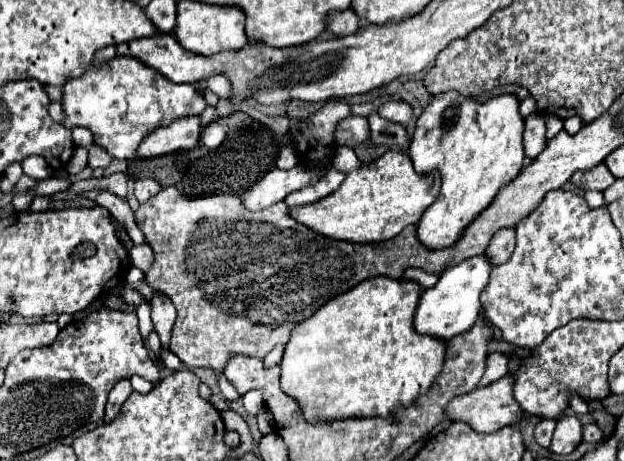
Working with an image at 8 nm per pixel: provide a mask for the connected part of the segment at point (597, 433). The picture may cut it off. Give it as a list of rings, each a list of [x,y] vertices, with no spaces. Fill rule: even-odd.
[[[587,424],[582,427],[583,441],[596,444],[603,440],[603,432],[596,424]]]

